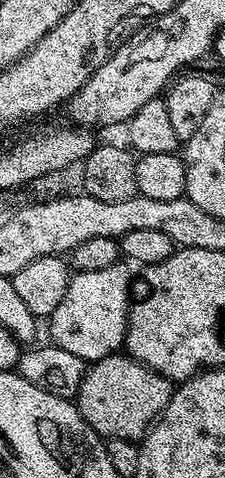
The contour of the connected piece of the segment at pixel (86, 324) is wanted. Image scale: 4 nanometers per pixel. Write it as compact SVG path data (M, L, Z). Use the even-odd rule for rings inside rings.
M117 262L106 270L76 272L69 279L66 298L58 302L58 310L47 317L51 343L57 344L69 354L78 354L86 362L95 362L115 356L124 348L124 335L128 329L130 307L129 265Z

